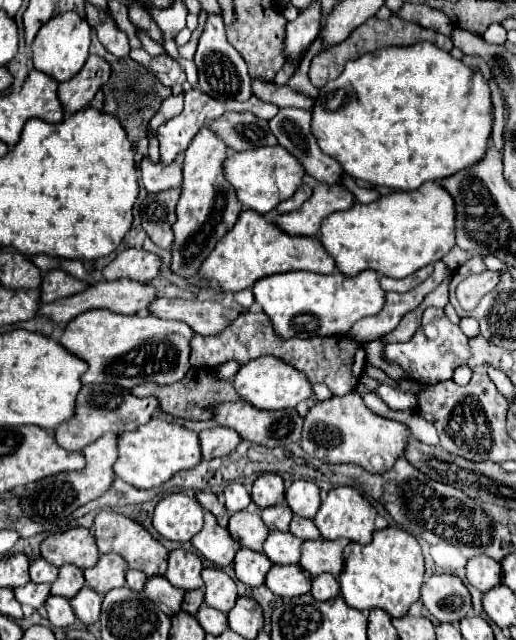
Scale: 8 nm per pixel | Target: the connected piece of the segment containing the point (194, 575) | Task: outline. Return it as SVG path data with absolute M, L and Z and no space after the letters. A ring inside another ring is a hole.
M175 549L169 553L169 569L165 577L173 587L191 591L191 589L203 587L201 569L203 569L201 559L195 553L185 549Z

